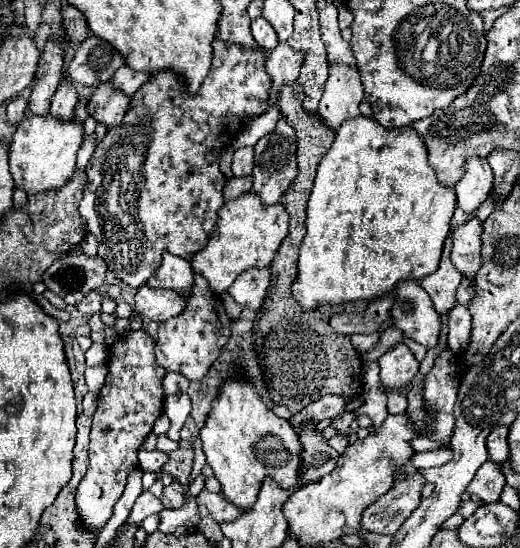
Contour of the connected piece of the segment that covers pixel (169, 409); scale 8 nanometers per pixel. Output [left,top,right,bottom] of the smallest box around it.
[165,394,191,442]

